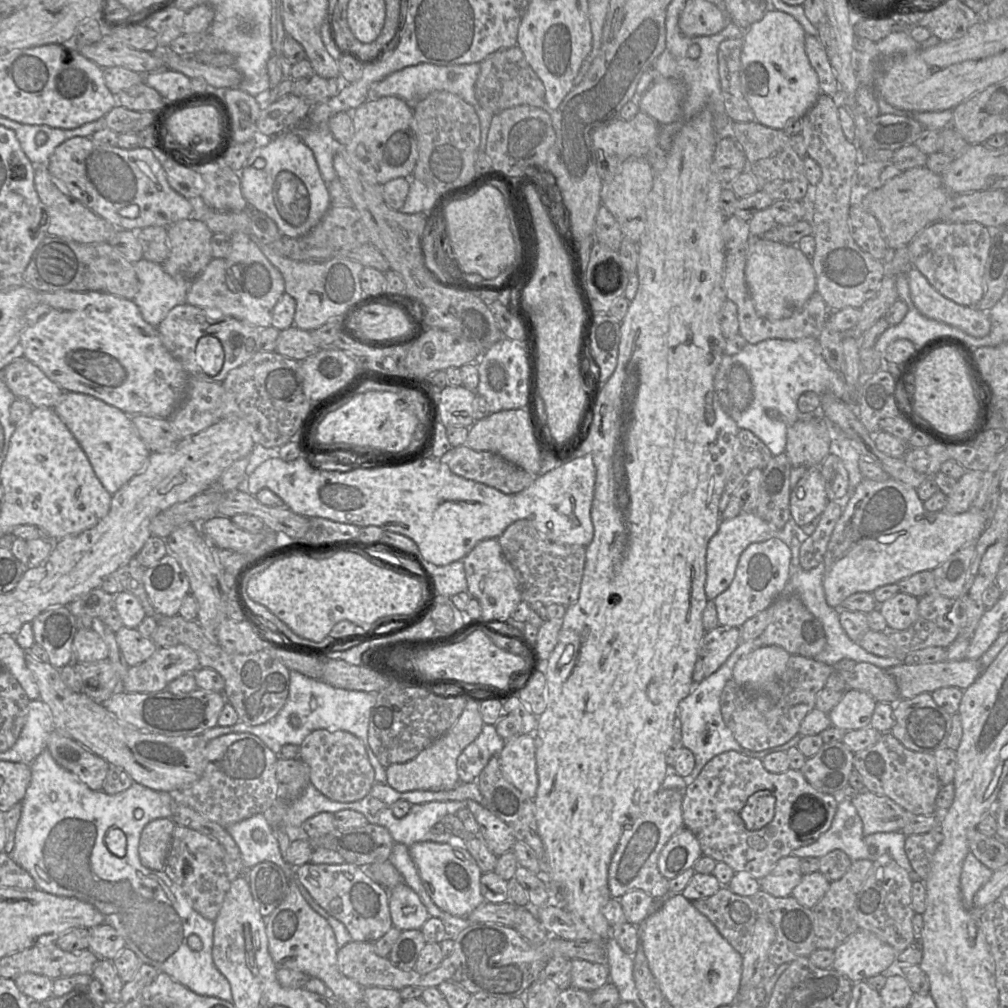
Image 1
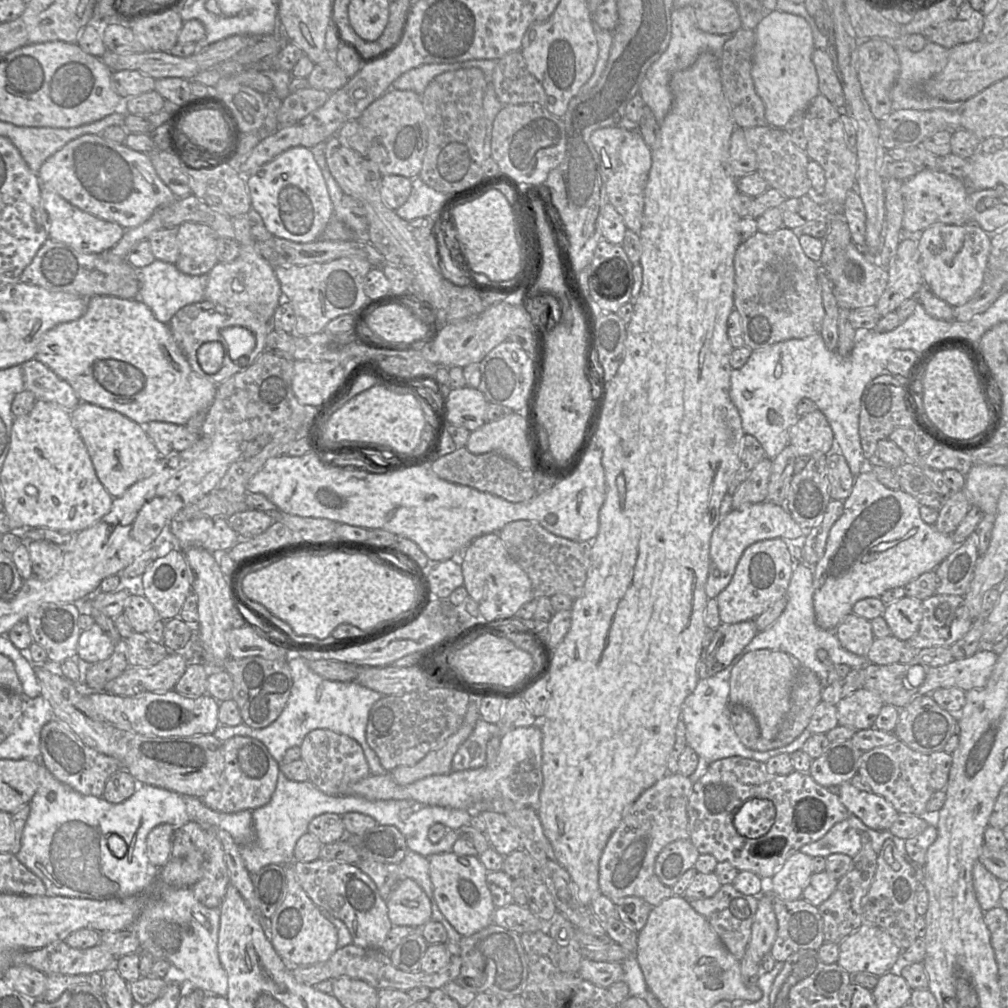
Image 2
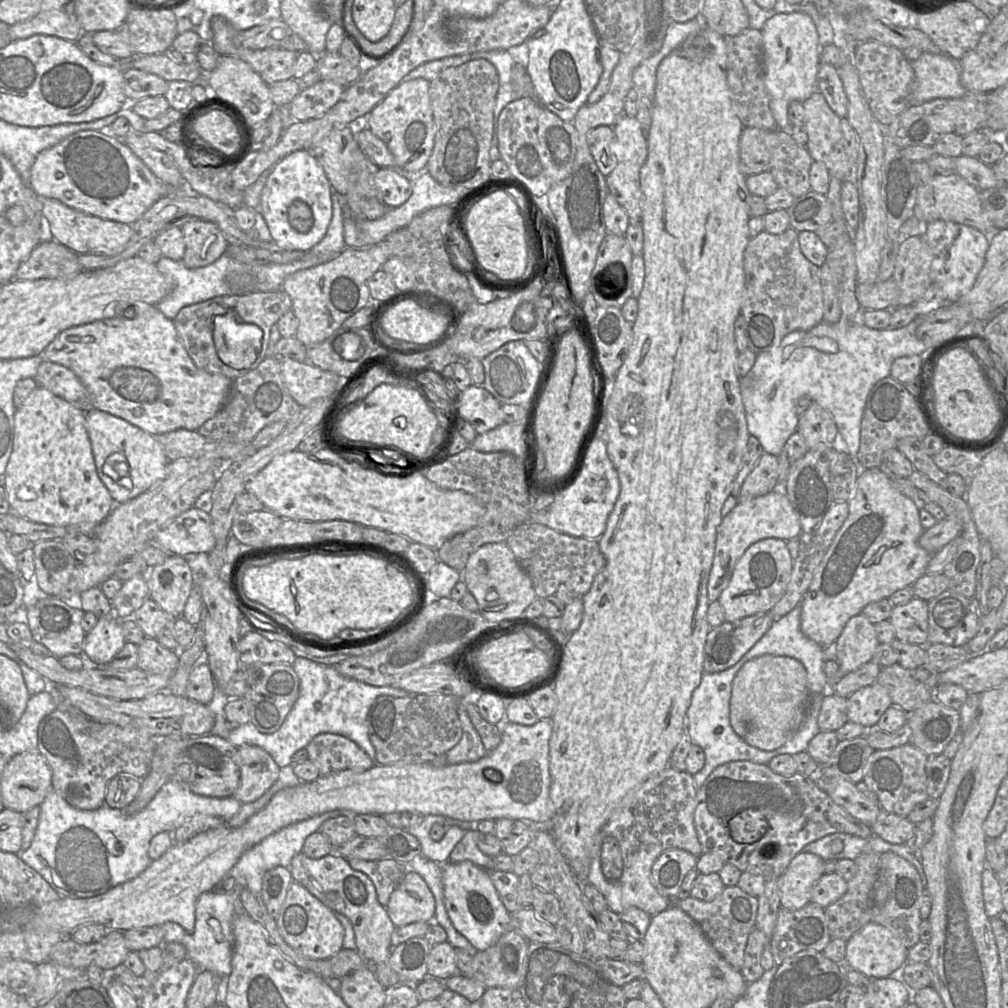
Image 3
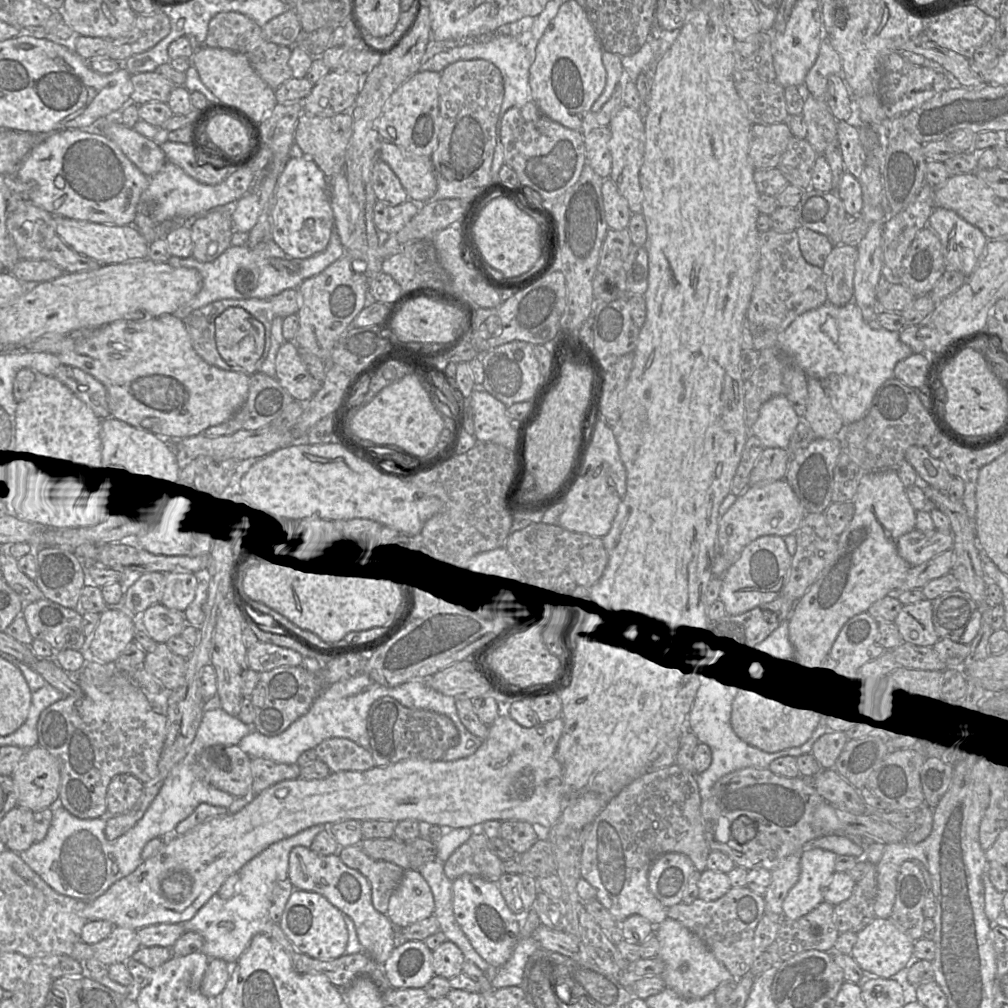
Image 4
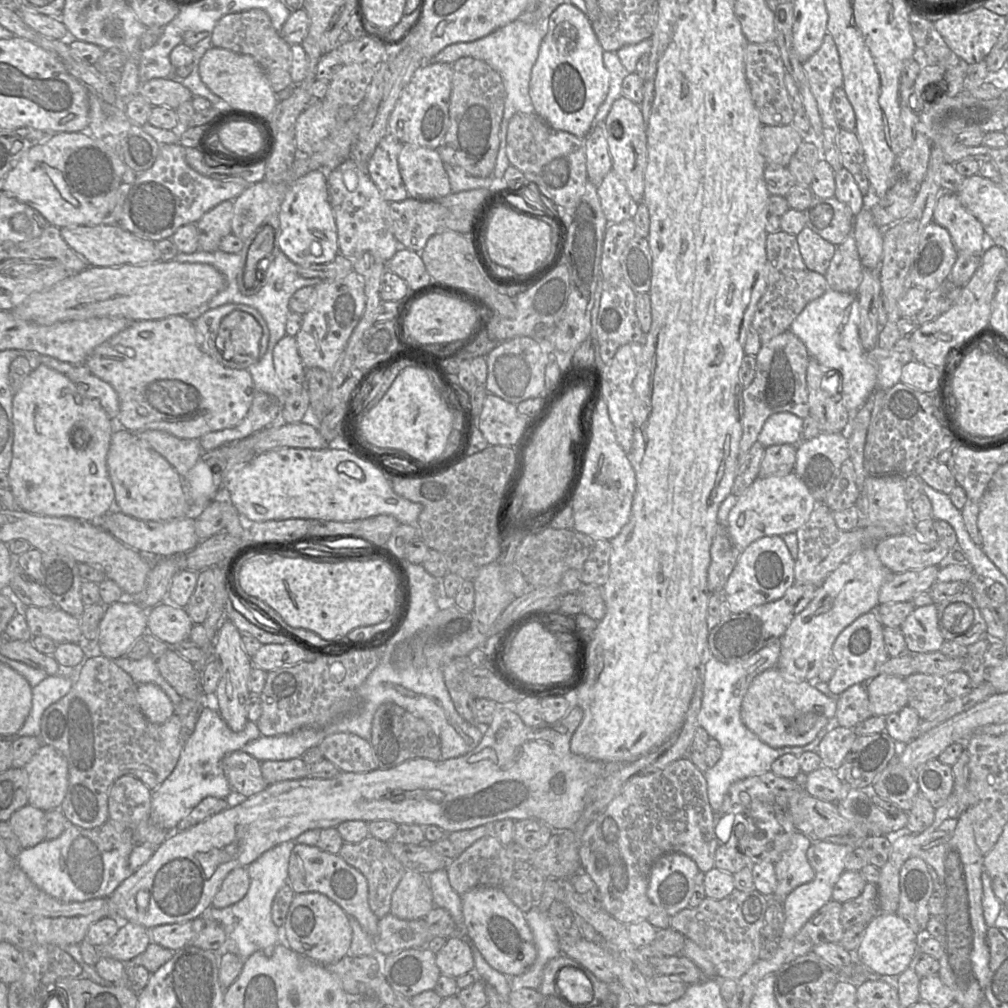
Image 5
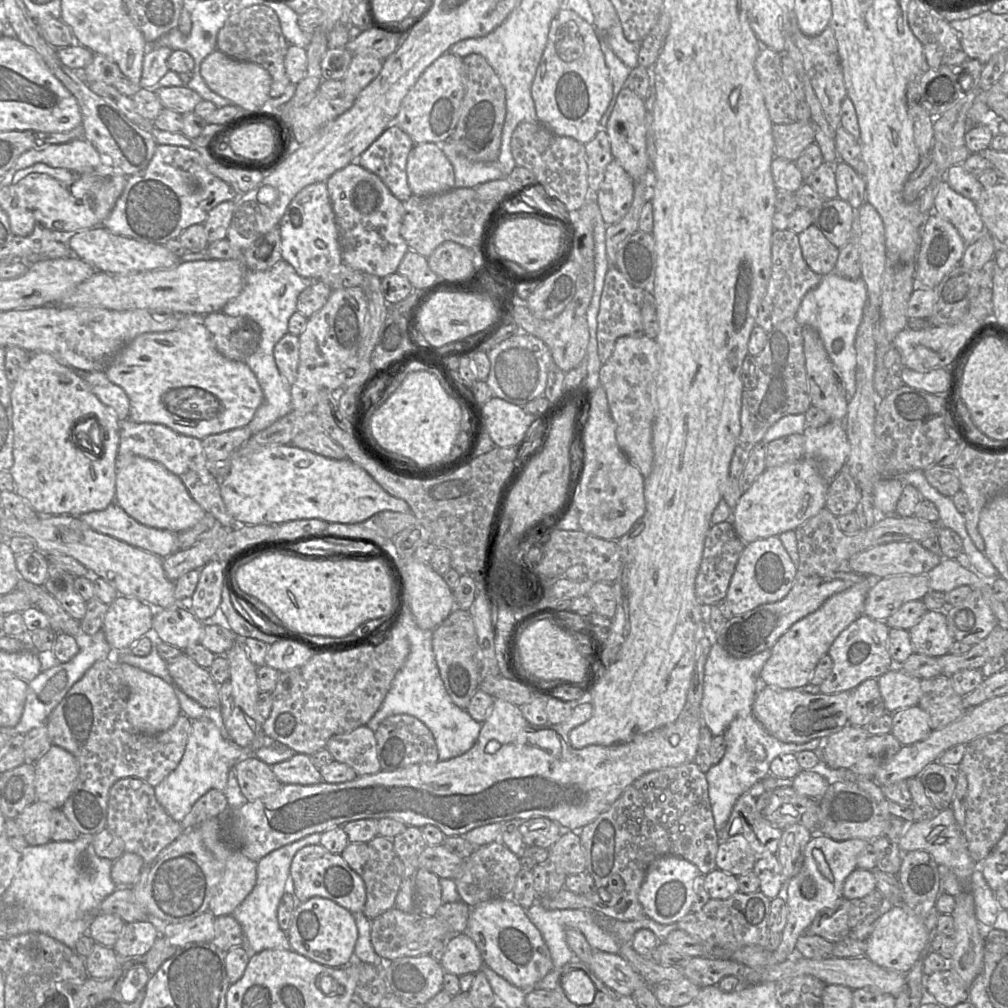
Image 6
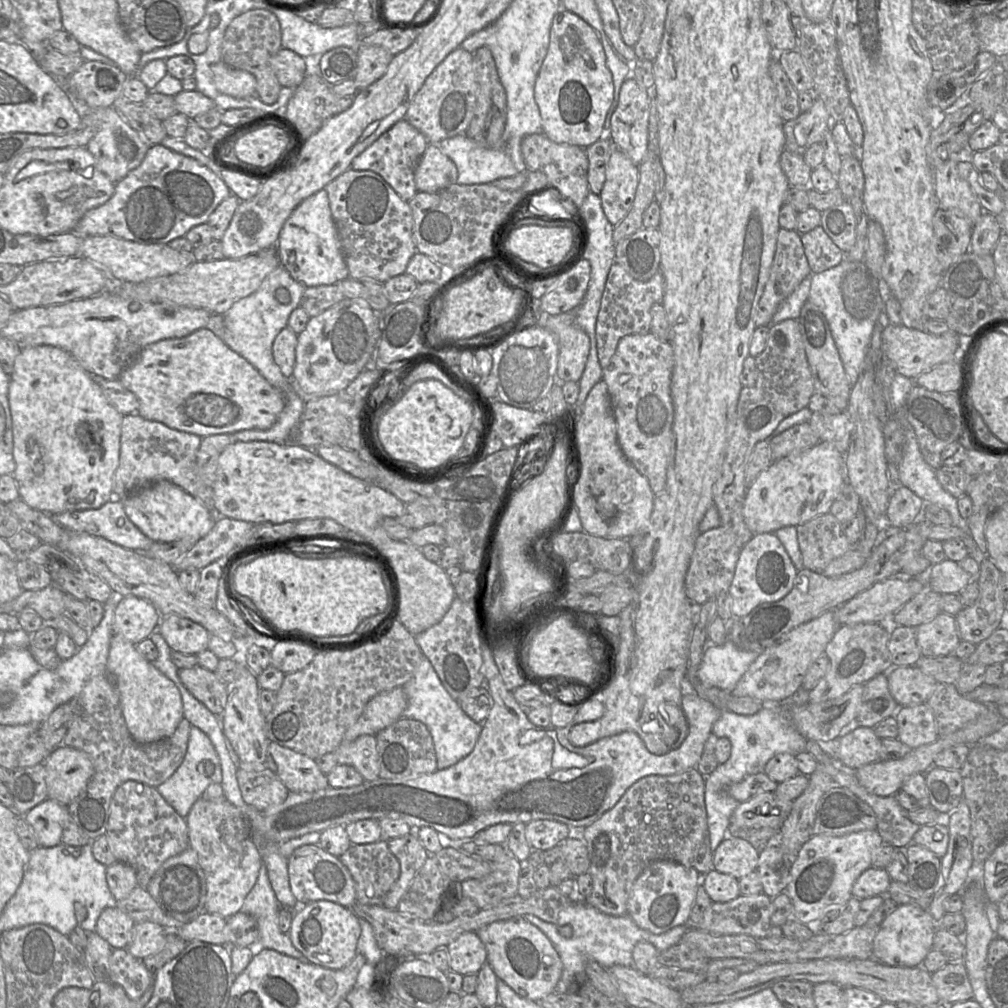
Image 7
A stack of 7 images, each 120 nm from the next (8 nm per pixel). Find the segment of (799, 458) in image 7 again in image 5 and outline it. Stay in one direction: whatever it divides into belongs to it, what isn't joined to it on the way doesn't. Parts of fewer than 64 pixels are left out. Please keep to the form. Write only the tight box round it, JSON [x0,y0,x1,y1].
[725,472,817,550]

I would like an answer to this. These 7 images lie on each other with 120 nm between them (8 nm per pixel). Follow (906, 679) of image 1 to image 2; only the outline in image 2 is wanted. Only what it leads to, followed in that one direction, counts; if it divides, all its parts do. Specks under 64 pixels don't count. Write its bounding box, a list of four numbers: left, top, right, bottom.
[918,645,998,695]

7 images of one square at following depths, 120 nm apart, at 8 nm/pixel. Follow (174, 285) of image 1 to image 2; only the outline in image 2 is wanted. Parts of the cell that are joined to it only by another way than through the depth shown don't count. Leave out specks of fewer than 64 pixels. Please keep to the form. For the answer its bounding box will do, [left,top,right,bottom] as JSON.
[138,259,208,324]

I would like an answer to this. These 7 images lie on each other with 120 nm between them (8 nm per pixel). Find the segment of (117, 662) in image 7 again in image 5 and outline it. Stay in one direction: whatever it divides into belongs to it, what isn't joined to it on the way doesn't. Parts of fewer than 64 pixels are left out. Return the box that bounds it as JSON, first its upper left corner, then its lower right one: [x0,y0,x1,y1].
[137,684,175,724]

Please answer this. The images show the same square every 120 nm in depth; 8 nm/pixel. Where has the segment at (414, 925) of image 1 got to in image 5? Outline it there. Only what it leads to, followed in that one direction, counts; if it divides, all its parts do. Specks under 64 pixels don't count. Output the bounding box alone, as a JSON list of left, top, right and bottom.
[390,870,434,920]

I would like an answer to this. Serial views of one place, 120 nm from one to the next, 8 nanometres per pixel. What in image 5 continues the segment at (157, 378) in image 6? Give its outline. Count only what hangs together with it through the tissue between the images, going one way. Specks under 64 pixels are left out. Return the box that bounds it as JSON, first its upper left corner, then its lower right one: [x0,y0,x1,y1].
[84,315,255,439]

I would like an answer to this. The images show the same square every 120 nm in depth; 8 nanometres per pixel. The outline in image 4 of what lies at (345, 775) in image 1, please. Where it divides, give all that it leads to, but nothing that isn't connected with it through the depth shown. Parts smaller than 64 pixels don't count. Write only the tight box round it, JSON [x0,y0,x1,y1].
[314,738,375,772]

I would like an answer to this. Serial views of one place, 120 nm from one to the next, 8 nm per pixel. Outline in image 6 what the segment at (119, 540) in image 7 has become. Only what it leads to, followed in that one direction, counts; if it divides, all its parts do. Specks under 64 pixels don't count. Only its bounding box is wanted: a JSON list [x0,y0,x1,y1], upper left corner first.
[78,502,179,559]

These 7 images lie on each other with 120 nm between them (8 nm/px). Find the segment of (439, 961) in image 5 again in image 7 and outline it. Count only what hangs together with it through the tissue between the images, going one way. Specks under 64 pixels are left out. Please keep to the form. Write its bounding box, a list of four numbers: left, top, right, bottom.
[446,932,487,975]

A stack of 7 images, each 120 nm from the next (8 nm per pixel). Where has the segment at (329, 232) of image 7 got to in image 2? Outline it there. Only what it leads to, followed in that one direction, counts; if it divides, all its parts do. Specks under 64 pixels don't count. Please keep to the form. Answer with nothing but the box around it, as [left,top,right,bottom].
[246,146,334,243]

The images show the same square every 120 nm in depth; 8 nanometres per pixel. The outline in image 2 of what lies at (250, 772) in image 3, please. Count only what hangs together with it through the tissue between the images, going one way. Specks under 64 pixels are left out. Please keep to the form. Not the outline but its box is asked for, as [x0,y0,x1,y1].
[202,736,280,813]

